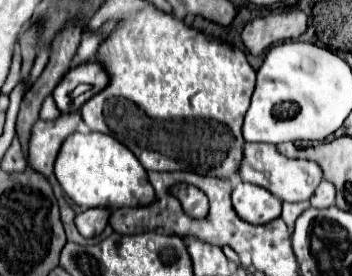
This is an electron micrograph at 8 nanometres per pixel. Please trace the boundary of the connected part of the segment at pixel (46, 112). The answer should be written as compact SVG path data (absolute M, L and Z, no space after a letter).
M52 95L47 96L42 104L39 118L45 121L51 121L58 118L60 114Z

